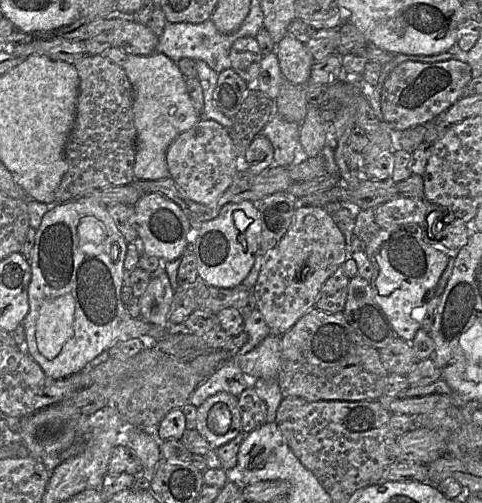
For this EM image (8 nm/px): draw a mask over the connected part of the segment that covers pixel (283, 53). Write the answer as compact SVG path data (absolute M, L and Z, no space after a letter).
M287 32L273 52L278 57L280 69L285 80L298 86L305 86L308 83L315 60L303 42Z

